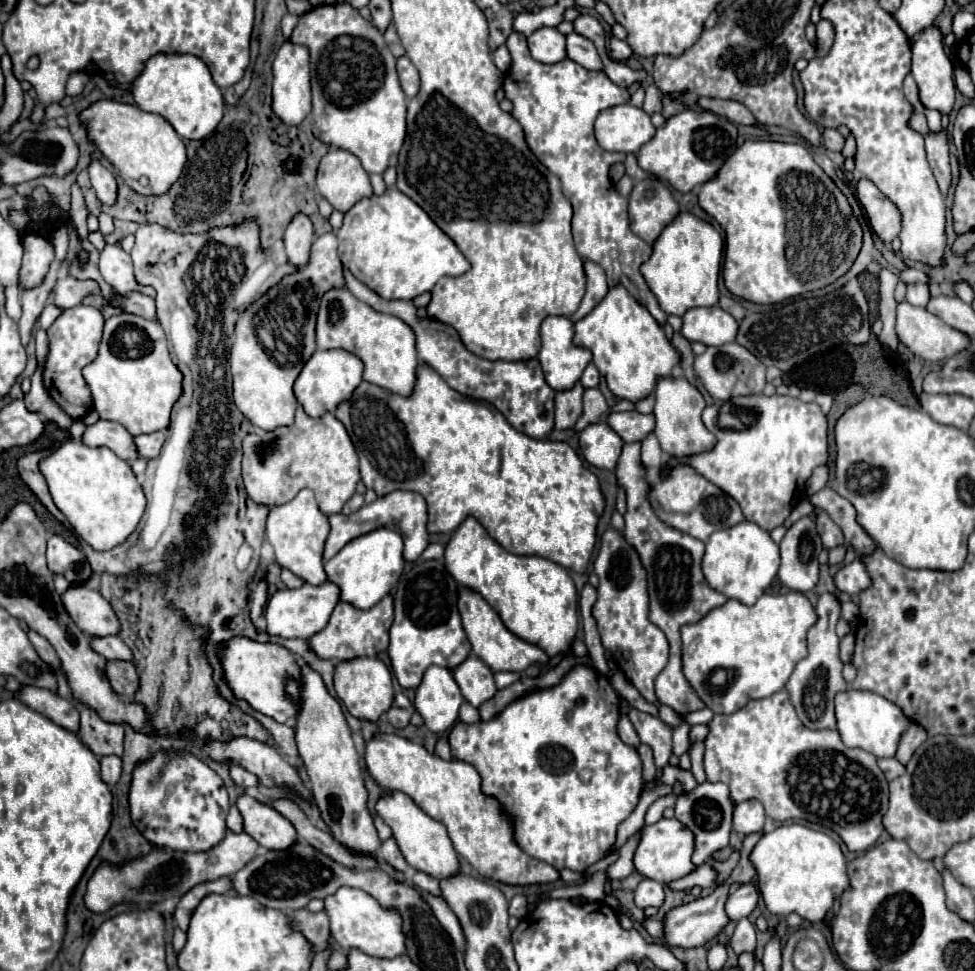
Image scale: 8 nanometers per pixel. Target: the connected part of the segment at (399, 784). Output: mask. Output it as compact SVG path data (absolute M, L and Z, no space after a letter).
M375 734L365 744L365 766L377 786L387 792L401 790L425 814L441 820L447 826L455 850L481 876L517 886L549 884L559 880L553 866L537 858L529 858L513 842L513 826L509 826L509 818L501 814L501 806L497 806L493 798L485 798L481 794L481 776L467 762L443 760L437 754L429 754L421 744L397 734Z

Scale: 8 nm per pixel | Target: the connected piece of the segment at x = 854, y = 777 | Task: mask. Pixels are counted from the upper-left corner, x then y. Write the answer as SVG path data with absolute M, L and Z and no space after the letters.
M785 688L769 698L747 702L733 714L715 714L707 726L709 734L705 738L703 756L707 780L725 782L733 804L757 798L773 820L807 820L821 824L839 834L851 852L871 848L881 836L881 818L889 804L889 784L877 766L877 758L861 748L847 748L837 730L809 730L801 726Z

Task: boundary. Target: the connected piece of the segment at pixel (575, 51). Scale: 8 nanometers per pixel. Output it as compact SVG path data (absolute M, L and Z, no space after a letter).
M575 32L567 36L567 56L587 70L603 70L603 62L593 42L589 42L587 38L581 38Z

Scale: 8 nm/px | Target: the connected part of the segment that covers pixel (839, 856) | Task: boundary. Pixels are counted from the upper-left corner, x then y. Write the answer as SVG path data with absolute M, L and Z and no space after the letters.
M783 824L765 832L749 854L757 870L757 886L767 910L775 916L797 912L809 922L821 922L831 910L833 898L849 888L847 862L841 846L829 832L805 824Z

